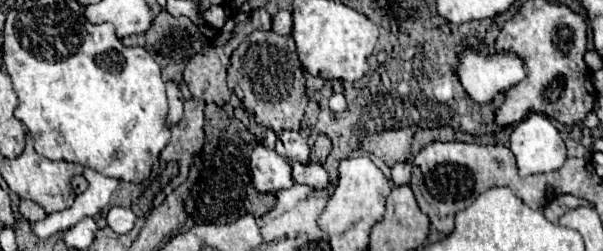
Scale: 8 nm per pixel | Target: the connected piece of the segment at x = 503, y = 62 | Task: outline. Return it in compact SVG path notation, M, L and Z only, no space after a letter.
M468 38L466 40L468 48L460 54L460 66L458 66L458 78L464 86L464 90L476 100L476 102L490 102L498 92L504 92L508 90L510 86L518 84L524 76L526 76L526 70L524 70L524 62L514 56L514 54L498 54L498 52L488 52L488 54L482 54L476 46L478 46L478 40L476 38Z

